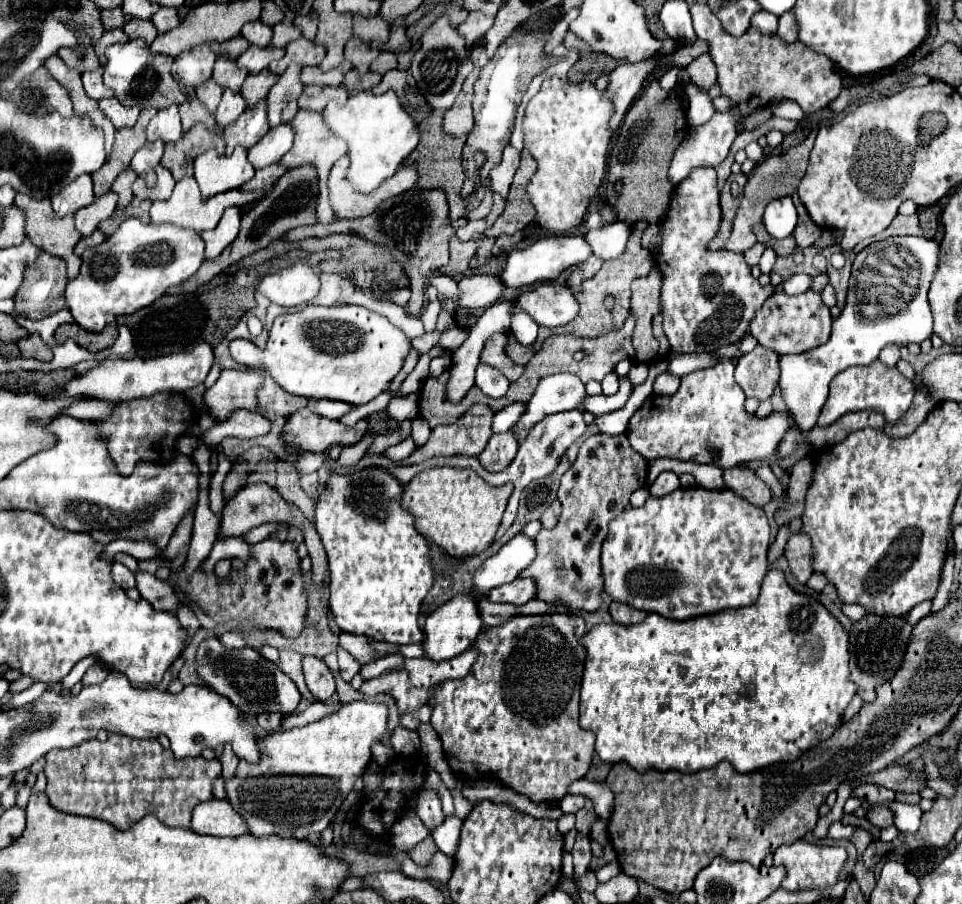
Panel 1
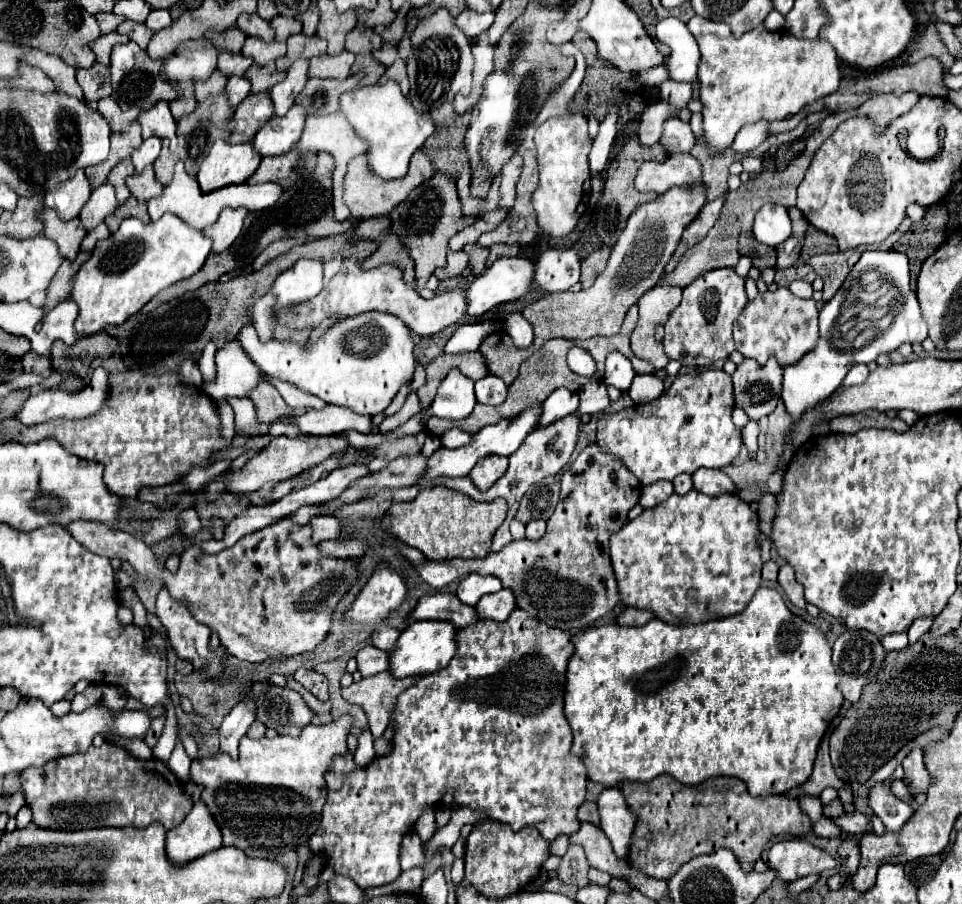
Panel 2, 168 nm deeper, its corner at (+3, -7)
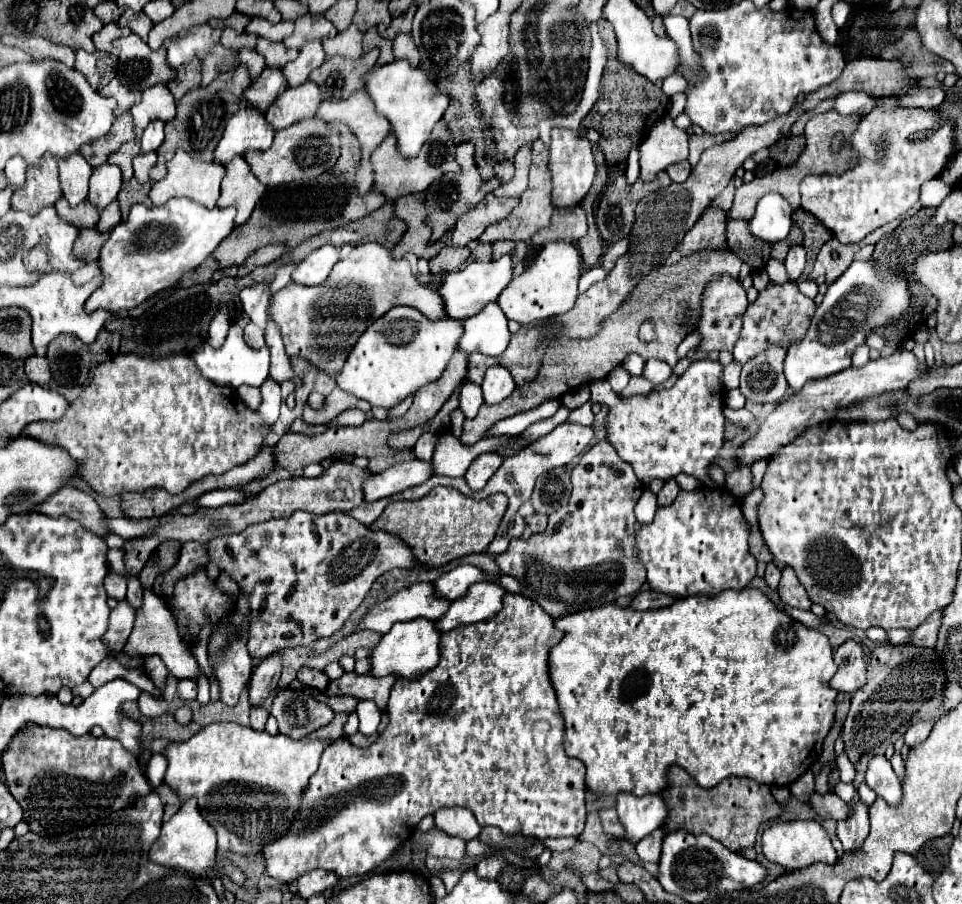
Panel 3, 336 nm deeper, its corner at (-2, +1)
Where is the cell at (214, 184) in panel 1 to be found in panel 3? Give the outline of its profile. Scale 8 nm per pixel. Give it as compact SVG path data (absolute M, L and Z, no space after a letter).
M253 108L239 110L229 118L223 138L219 140L213 156L217 164L231 162L235 156L245 156L247 152L265 152L273 142L273 128L265 122L265 116Z

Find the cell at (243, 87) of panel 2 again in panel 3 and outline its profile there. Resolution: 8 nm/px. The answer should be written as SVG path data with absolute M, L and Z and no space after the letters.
M245 48L239 50L239 62L247 66L247 70L249 70L249 74L251 74L253 80L255 80L255 78L263 72L263 68L265 68L263 56L257 54L255 50L245 50Z

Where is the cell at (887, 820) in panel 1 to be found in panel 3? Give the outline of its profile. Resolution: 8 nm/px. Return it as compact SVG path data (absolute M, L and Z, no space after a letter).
M817 792L811 796L811 808L823 820L845 820L845 818L849 818L849 810L851 810L851 806L847 802L843 802L837 794L819 796Z

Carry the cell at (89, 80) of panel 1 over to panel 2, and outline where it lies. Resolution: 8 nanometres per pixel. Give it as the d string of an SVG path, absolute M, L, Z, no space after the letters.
M94 64L92 68L78 68L76 80L84 90L86 102L98 102L100 98L106 98L112 94L110 88L110 68L104 64Z

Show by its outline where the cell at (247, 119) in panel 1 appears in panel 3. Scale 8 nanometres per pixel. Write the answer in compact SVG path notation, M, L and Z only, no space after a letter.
M265 68L257 80L251 82L251 86L245 90L245 100L251 108L265 114L265 110L275 102L279 94L283 94L287 88L287 82L283 78L283 72L279 68Z

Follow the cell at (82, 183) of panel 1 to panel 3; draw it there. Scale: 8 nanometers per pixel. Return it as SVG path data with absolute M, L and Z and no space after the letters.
M79 152L71 154L69 160L59 162L61 190L71 206L77 206L79 202L87 200L91 172L93 172L93 168L87 164L87 160Z

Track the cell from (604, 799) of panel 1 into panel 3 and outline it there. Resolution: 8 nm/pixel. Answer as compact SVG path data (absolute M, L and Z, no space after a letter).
M621 792L617 794L615 810L625 828L625 842L629 844L637 844L641 838L649 836L667 816L665 802L657 798L657 794L633 796L629 792Z

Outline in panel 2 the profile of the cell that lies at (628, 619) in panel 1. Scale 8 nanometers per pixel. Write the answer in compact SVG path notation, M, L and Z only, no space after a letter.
M624 608L616 622L622 626L644 626L646 622L650 622L654 616L650 610L640 610L640 608Z

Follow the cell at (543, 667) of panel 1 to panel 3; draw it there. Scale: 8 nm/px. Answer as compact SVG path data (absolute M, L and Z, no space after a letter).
M509 592L503 598L503 610L497 616L493 616L485 622L475 622L473 626L457 626L457 630L445 632L441 636L441 662L417 680L399 678L395 682L395 686L391 688L391 698L387 704L389 726L373 746L357 748L347 738L339 738L329 748L325 748L321 762L319 762L319 770L309 780L309 786L305 790L305 796L303 796L303 802L299 808L299 816L293 824L293 830L297 830L297 836L283 836L281 840L271 842L263 850L267 874L281 882L289 882L289 880L299 878L301 874L307 874L309 870L323 868L323 870L331 870L331 872L339 874L341 878L353 878L353 876L363 878L365 874L375 870L381 862L385 862L387 858L393 856L393 852L413 834L417 822L423 816L435 814L439 808L445 808L445 806L465 806L475 814L475 818L481 826L497 826L507 836L519 834L519 832L525 836L535 836L539 840L579 836L585 828L585 818L587 818L585 764L579 762L577 758L569 758L563 750L565 720L559 712L557 694L549 680L549 650L557 642L561 642L561 638L563 638L563 634L561 634L561 630L555 628L555 620L545 610L541 610L541 606L537 606L537 602L533 602L521 594L509 594Z

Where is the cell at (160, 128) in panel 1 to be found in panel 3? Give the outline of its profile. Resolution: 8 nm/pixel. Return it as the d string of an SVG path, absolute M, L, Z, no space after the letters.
M157 84L143 92L141 102L131 108L131 114L133 114L135 126L143 130L153 120L161 120L161 122L173 120L175 108L177 106L175 106L173 94L167 90L165 84Z

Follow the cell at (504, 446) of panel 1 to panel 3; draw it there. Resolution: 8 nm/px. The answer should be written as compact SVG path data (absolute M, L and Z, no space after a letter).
M489 452L489 454L481 454L473 460L473 464L469 466L467 474L465 474L465 480L467 484L473 488L473 490L481 490L487 480L497 472L497 468L501 466L505 458L499 454L499 452Z

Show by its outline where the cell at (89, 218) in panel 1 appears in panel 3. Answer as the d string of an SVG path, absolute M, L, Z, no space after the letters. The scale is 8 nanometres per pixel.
M103 164L93 170L89 182L89 202L97 206L97 210L105 210L121 190L121 168L115 164Z

